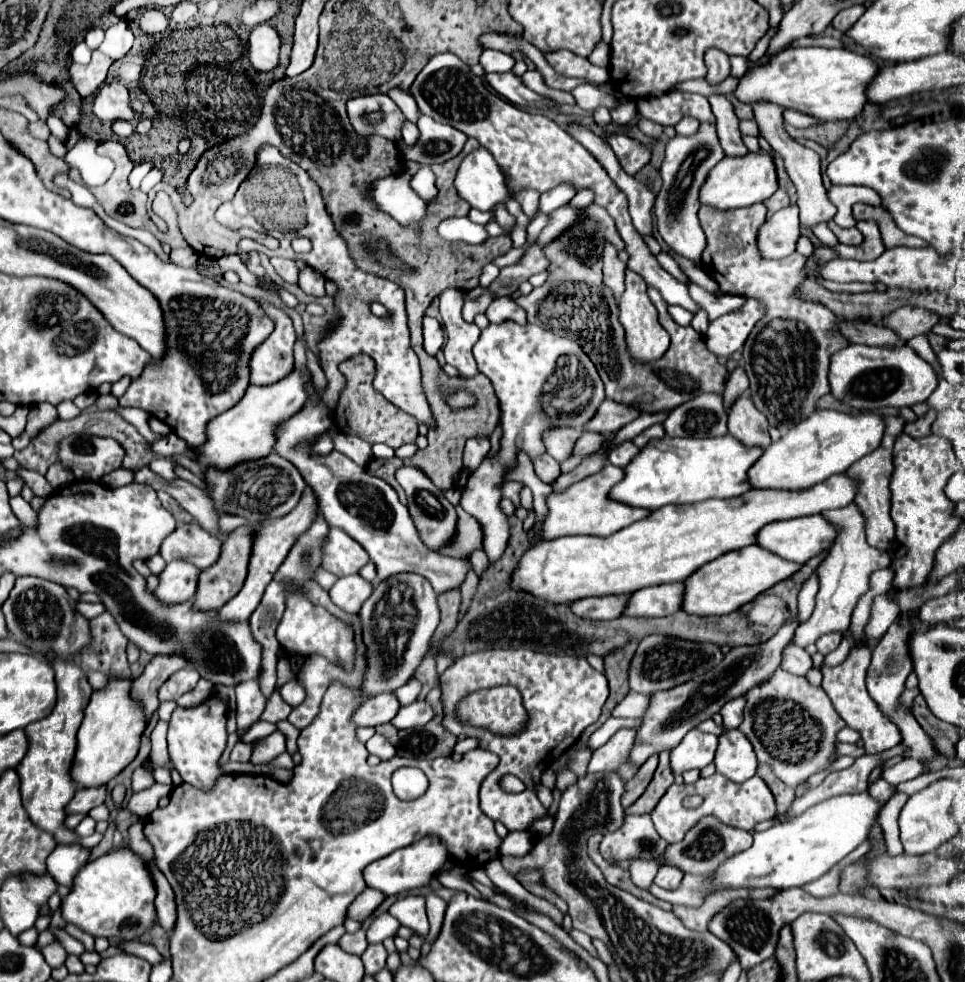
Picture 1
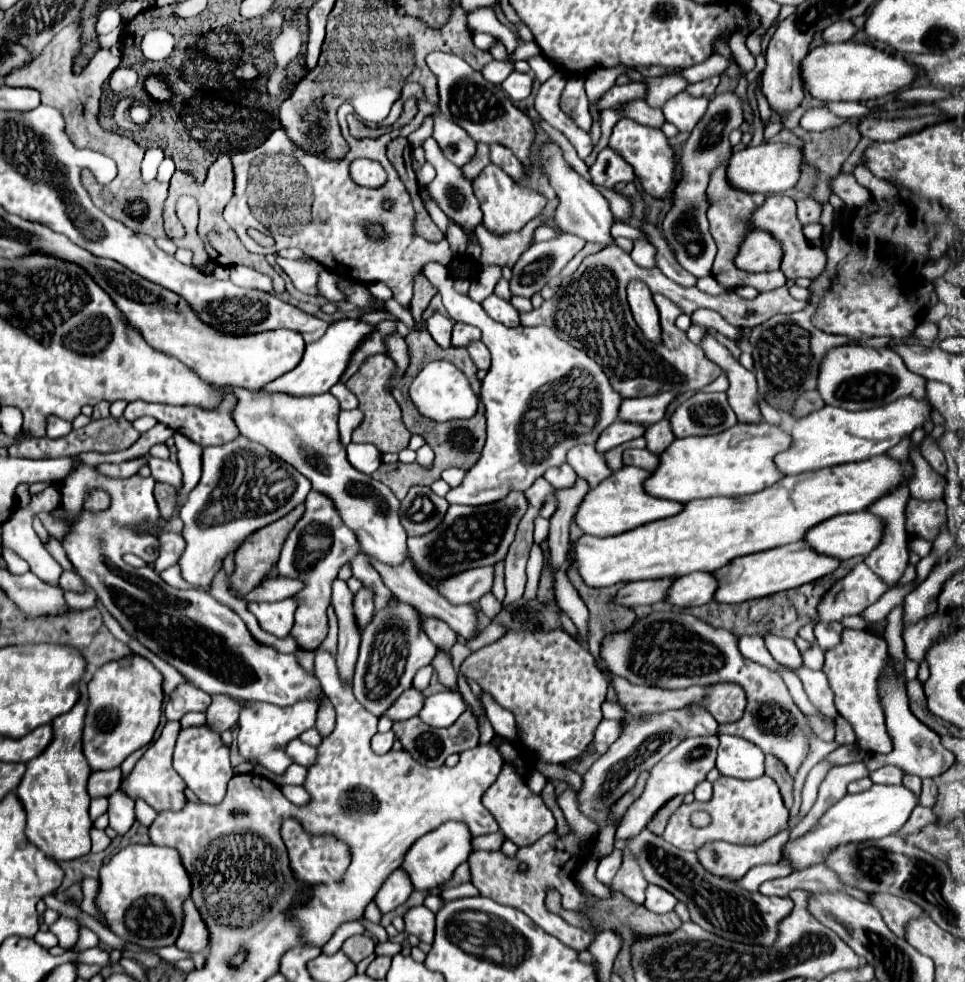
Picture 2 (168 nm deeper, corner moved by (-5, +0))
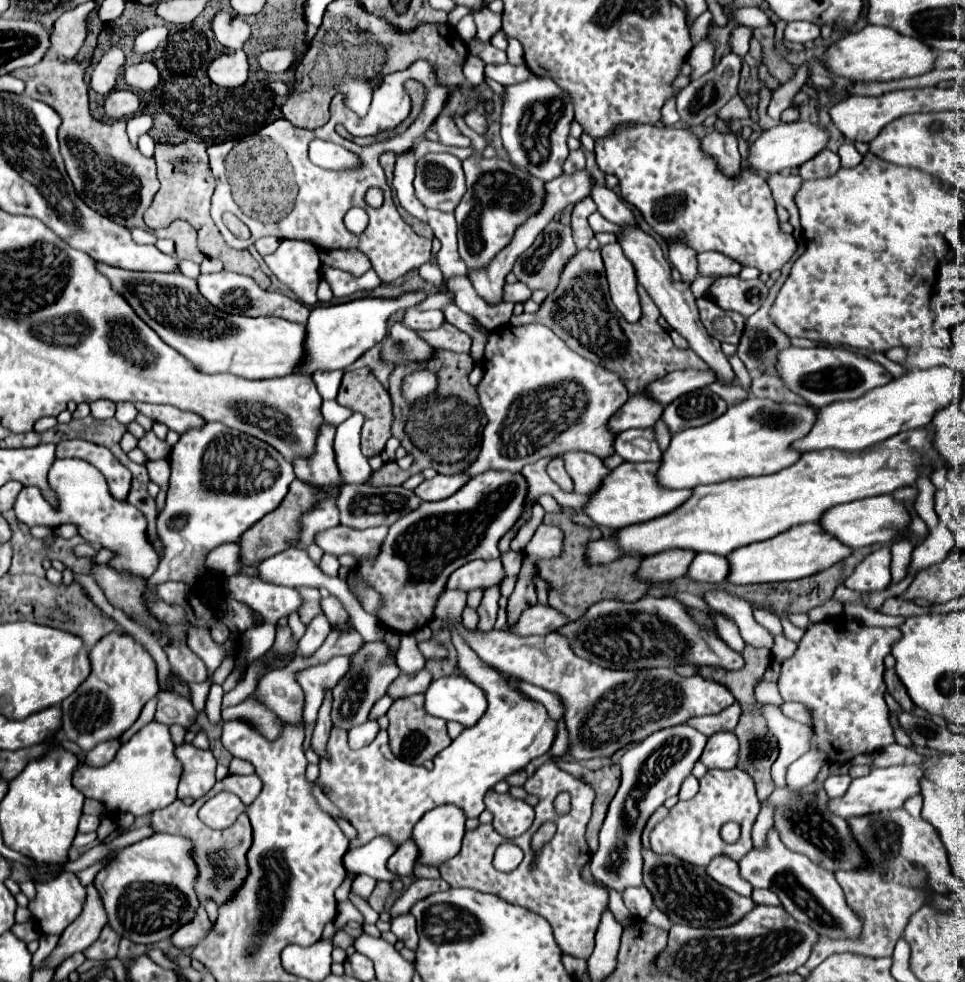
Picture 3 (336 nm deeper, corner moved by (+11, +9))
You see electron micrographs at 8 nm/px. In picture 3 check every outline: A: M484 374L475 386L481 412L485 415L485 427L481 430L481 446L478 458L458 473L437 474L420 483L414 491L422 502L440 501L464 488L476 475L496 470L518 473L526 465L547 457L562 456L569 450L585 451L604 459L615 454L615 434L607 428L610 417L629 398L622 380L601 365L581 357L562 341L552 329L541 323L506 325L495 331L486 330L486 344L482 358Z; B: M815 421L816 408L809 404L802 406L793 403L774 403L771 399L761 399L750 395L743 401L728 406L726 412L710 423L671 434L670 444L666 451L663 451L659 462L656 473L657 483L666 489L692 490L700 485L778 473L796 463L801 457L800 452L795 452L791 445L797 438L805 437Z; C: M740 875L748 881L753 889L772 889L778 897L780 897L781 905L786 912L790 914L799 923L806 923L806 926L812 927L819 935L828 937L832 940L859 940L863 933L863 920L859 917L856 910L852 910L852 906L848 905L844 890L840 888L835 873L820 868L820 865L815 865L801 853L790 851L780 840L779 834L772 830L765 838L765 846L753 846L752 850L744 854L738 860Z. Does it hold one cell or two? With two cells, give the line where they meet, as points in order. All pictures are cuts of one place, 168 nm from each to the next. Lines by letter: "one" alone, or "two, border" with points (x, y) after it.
A: one
B: one
C: one

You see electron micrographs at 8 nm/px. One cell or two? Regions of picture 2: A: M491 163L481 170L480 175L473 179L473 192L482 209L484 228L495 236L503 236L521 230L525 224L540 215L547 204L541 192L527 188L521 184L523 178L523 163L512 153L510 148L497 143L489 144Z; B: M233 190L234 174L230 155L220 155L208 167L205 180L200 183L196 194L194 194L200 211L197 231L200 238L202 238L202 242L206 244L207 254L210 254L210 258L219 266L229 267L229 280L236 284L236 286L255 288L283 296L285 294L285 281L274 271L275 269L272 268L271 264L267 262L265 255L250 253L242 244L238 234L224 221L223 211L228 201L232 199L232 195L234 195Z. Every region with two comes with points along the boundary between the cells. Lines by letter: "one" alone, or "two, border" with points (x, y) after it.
A: two, border (491, 163), (494, 162), (519, 181)
B: two, border (229, 267), (234, 264), (241, 264), (260, 271), (270, 278), (273, 292)

